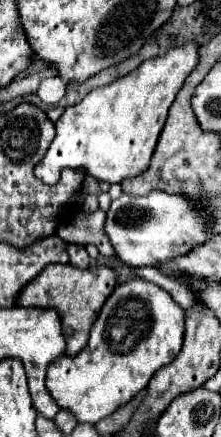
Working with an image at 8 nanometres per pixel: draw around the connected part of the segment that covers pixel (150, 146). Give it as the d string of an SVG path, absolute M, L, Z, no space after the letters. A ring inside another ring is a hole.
M189 41L169 49L161 57L143 61L125 77L93 89L81 103L67 107L55 123L57 135L39 167L35 167L35 175L47 185L55 185L65 167L85 167L87 175L107 183L121 183L131 175L143 173L165 125L167 111L197 63L199 45Z

